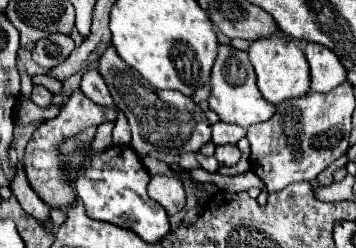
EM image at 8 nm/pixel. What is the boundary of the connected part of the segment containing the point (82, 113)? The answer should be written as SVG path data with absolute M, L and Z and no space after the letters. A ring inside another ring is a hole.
M81 90L73 92L73 96L69 98L69 102L61 108L59 116L53 120L43 122L35 134L31 136L27 148L25 148L25 158L23 158L23 166L25 166L25 174L29 178L31 188L37 192L37 196L49 206L49 208L61 208L61 206L69 206L75 202L75 192L73 192L73 184L69 184L69 170L65 168L65 162L61 160L61 152L59 146L69 140L75 138L79 132L83 132L85 128L91 126L99 126L103 122L113 120L115 122L117 112L97 106L95 102L91 102Z

